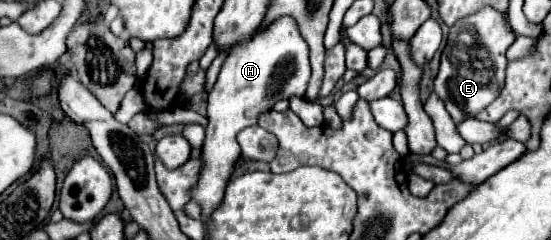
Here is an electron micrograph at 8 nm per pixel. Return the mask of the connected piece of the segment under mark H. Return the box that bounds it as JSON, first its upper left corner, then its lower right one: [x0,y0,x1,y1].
[190,16,308,224]

